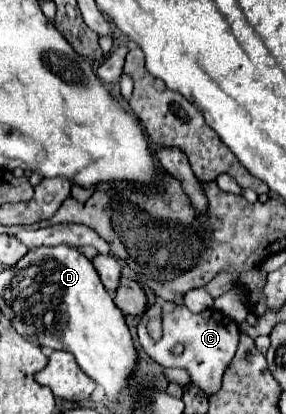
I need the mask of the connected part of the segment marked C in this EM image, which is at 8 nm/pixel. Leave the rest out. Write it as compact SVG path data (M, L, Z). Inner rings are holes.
M160 303L150 305L142 315L140 315L140 323L138 323L138 339L144 347L144 351L162 367L182 367L188 371L190 375L190 383L196 385L198 389L202 389L206 395L212 395L220 389L222 383L222 375L228 367L228 363L234 357L236 345L238 345L238 335L240 329L236 325L236 321L232 321L230 317L224 317L220 311L216 309L206 309L202 313L192 313L188 307L176 307L172 313L164 315L164 337L160 341L152 341L148 331L146 331L146 323L148 323L148 315L158 315ZM182 343L184 345L184 353L180 357L174 357L170 353L170 349Z

